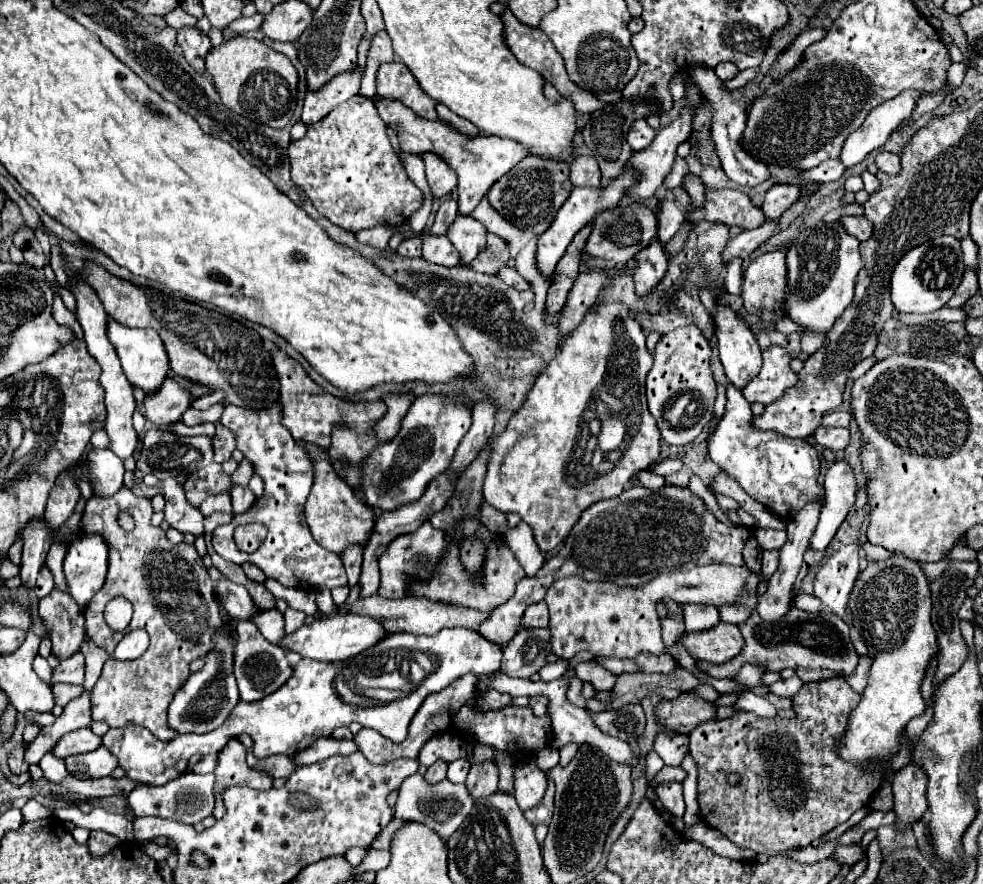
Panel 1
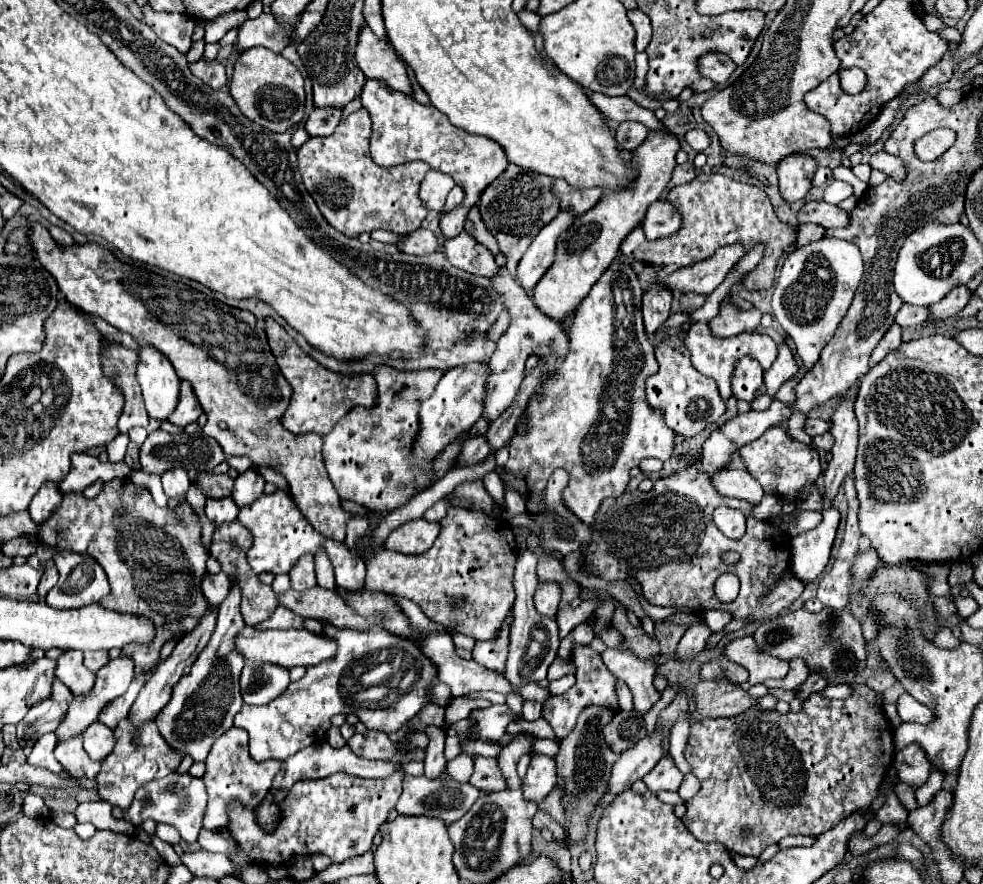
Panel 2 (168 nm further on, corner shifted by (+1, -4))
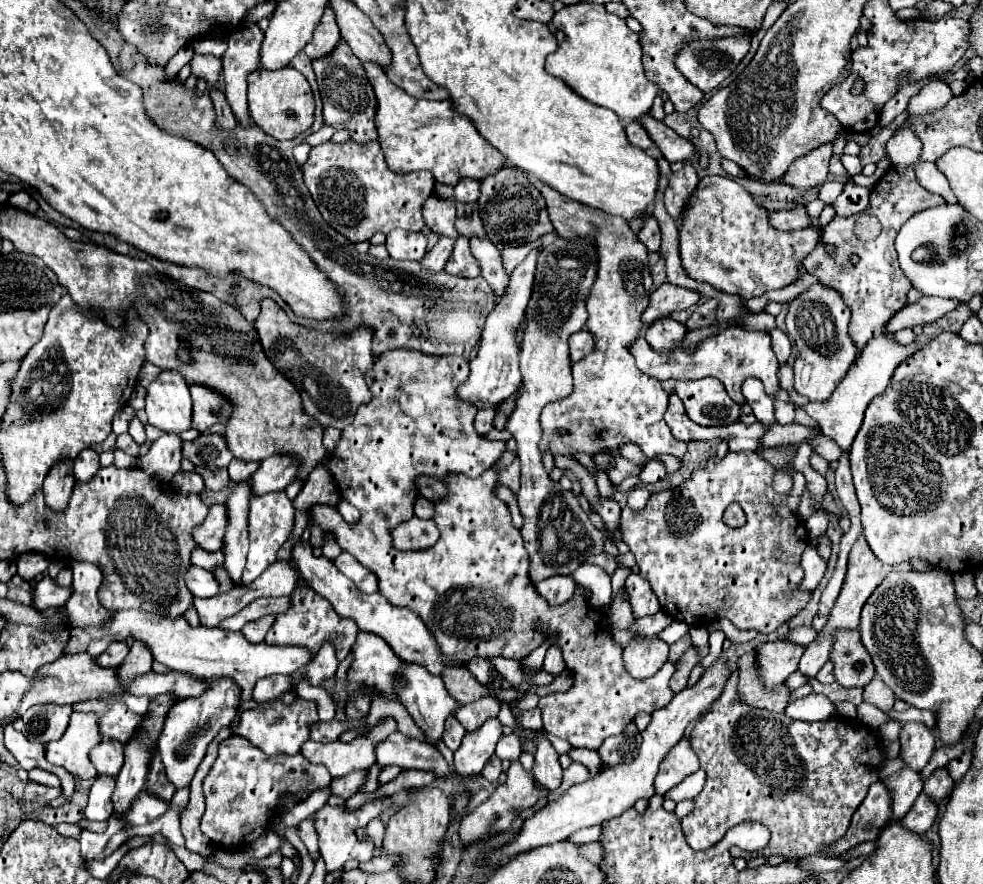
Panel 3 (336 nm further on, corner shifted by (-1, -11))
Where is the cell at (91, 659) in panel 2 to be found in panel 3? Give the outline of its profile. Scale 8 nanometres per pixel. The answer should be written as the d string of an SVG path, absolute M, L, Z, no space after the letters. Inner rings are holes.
M121 642L109 644L107 650L97 656L97 664L101 664L101 668L117 668L125 660L127 652L129 652L127 644L121 644Z

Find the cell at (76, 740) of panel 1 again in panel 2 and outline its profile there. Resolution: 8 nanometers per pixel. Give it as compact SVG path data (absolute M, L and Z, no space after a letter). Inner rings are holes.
M93 723L91 727L87 727L87 731L83 733L85 739L85 751L89 753L89 757L93 761L103 761L115 747L115 733L113 729L105 727L103 723Z

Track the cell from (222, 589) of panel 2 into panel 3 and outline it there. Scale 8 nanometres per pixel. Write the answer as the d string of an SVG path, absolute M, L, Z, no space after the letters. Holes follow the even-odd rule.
M191 566L185 574L185 582L195 598L211 598L219 594L219 584L215 580L215 574L209 570Z

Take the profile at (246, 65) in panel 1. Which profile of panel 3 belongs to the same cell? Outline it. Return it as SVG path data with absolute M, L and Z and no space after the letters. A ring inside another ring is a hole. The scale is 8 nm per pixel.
M285 66L283 70L253 70L253 74L249 74L247 88L249 88L247 90L249 114L253 122L275 140L295 138L313 124L315 112L313 92L309 88L309 82L299 70L291 66Z

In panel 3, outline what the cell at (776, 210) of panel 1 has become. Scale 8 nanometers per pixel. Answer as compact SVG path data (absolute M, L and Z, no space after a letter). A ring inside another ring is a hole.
M823 144L823 146L807 152L805 156L799 156L789 166L789 170L783 174L781 182L791 188L797 188L797 190L811 190L811 188L821 186L827 180L831 148L833 148L833 144Z

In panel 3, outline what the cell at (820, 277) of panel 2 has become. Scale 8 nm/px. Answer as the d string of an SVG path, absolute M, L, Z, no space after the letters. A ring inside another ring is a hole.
M821 282L809 286L809 290L789 302L785 324L787 336L793 338L791 342L797 346L797 358L793 366L795 390L807 396L811 402L827 400L837 384L843 380L849 366L855 362L857 348L847 334L849 318L851 310L843 302L843 296Z

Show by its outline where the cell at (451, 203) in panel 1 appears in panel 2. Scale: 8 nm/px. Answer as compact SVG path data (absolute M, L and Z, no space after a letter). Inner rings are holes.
M455 185L455 187L451 189L451 193L449 193L449 197L447 197L447 205L445 205L445 213L447 213L447 211L451 211L453 207L461 205L463 197L465 197L465 191L463 191L463 189L459 187L459 185Z

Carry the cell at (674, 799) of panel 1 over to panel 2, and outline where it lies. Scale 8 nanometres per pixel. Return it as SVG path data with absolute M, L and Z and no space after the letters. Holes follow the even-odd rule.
M665 755L651 773L647 773L647 777L643 777L647 789L651 789L653 793L657 793L659 789L679 789L681 781L683 781L683 773L677 769L675 761L671 755Z

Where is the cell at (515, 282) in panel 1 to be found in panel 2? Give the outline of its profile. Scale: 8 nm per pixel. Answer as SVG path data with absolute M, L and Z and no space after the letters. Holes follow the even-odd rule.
M467 231L445 241L443 251L449 263L455 265L457 269L463 269L473 275L483 275L489 279L491 279L491 273L495 273L497 263L493 255L487 251L487 247L477 243L475 237L471 237Z

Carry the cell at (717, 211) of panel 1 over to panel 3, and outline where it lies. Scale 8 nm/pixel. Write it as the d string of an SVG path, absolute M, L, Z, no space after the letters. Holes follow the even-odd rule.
M705 176L699 180L697 184L697 192L693 192L693 196L689 196L689 204L685 204L685 212L681 212L683 218L681 218L681 226L679 226L679 256L681 256L681 264L683 264L683 270L689 278L697 280L697 282L707 282L711 284L715 290L719 292L725 292L725 294L737 294L745 300L749 298L755 298L755 296L761 296L769 290L779 290L779 288L785 288L789 286L795 278L797 278L797 264L817 246L819 242L819 232L815 228L803 228L803 230L793 230L793 232L783 232L783 230L777 230L769 224L769 210L759 206L753 198L753 194L749 190L745 190L741 184L737 184L735 180L731 178L723 178L723 176Z

